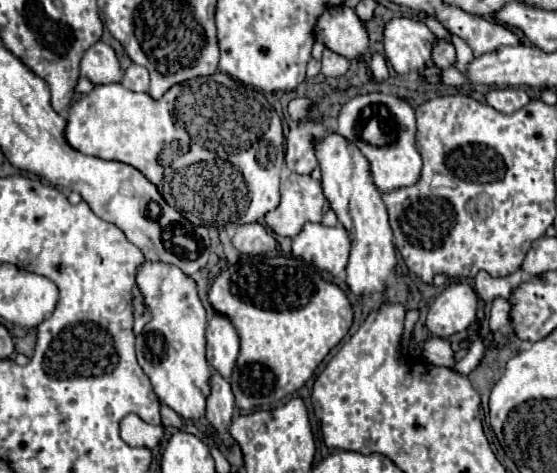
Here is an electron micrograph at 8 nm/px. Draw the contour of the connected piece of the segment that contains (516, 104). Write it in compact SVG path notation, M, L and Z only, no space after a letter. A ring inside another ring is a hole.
M494 89L486 93L486 103L500 113L514 113L528 103L528 95L522 89Z

